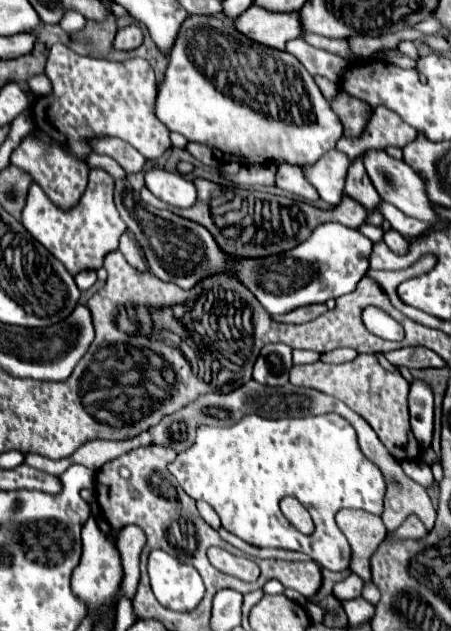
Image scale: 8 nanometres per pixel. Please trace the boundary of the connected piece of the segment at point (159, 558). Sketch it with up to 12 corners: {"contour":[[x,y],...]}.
{"contour":[[166,551],[150,553],[156,599],[192,611],[204,597],[200,573]]}

